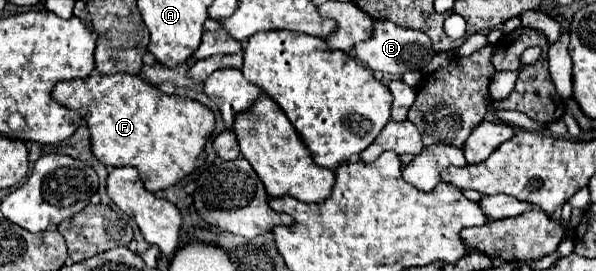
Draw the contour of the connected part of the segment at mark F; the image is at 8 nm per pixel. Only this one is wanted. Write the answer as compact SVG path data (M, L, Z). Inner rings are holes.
M91 72L89 78L59 82L53 88L51 96L61 106L79 112L81 118L87 122L91 150L101 164L137 168L143 186L155 194L177 184L179 180L183 180L187 174L191 174L193 170L197 170L203 164L207 138L215 130L215 118L207 106L203 106L201 102L191 100L187 96L177 96L177 94L169 96L169 94L161 92L157 86L145 82L141 76L131 76L131 74L101 76L97 72Z

